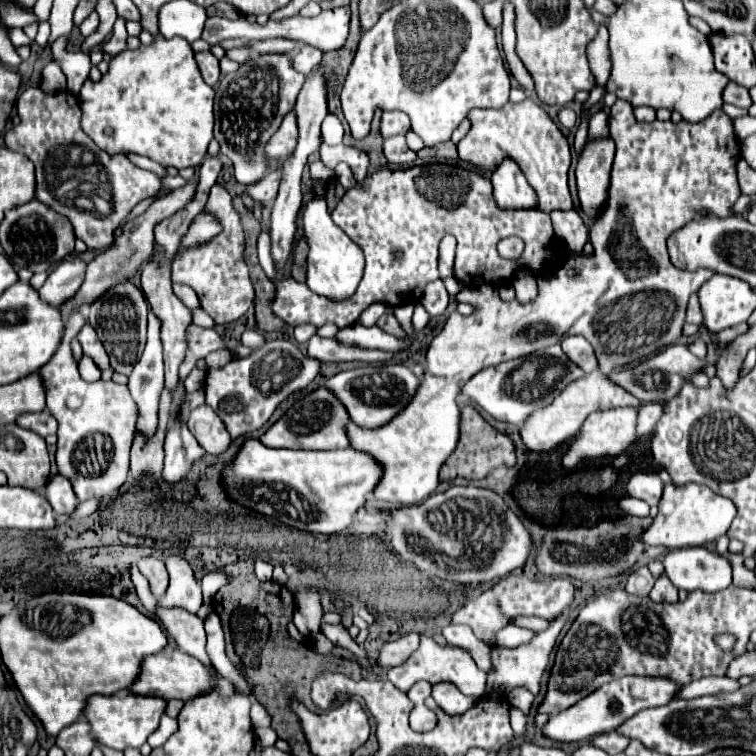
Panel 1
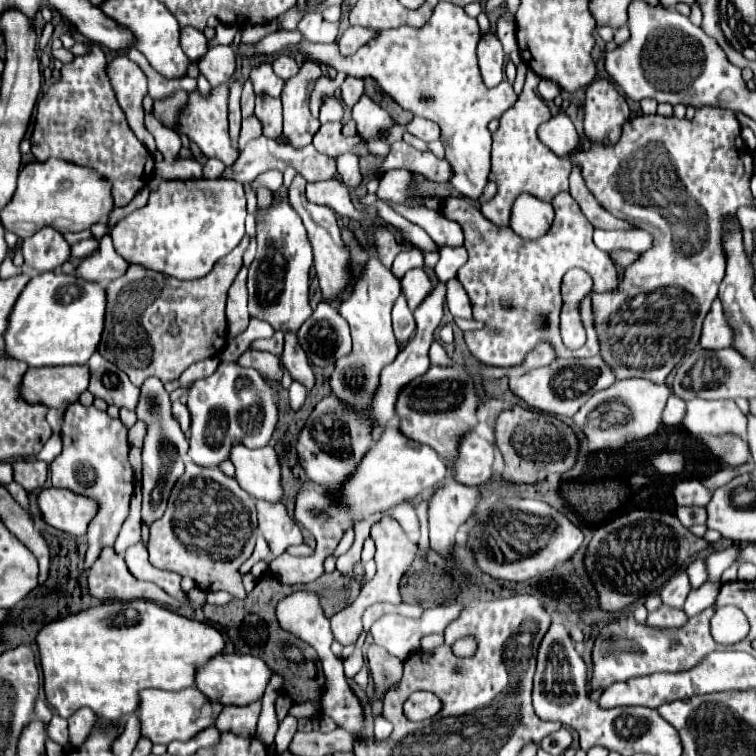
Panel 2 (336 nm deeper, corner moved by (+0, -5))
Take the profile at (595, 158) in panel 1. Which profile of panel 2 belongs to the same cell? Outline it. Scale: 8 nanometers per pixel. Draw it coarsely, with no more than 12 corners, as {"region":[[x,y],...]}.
{"region":[[612,79],[586,87],[584,131],[616,143],[630,117]]}

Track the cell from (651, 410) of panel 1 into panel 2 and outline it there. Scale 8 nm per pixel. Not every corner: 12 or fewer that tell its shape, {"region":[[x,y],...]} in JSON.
{"region":[[732,399],[688,401],[692,435],[746,437],[748,415]]}

